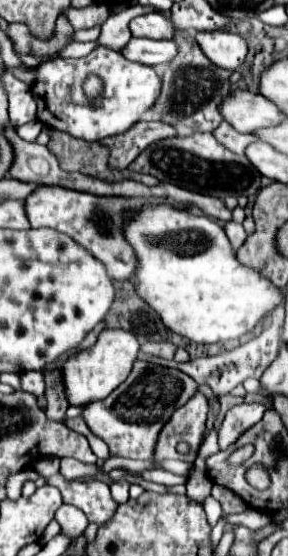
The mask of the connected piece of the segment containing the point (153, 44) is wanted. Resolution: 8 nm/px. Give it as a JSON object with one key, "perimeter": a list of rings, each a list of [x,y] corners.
{"perimeter":[[[131,39],[129,45],[121,51],[127,59],[143,65],[163,65],[175,59],[177,43],[175,41],[151,41],[151,39]]]}

